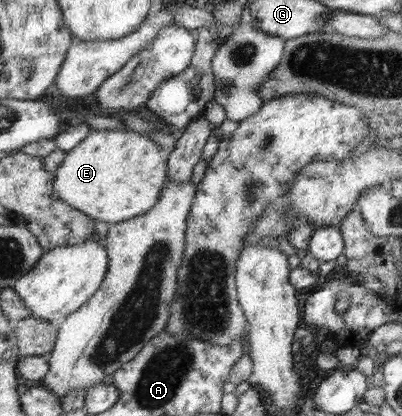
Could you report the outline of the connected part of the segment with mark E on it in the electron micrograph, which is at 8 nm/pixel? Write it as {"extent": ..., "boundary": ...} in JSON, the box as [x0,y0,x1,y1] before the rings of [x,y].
{"extent":[53,129,169,223],"boundary":[[[131,129],[128,130],[92,130],[91,134],[68,152],[67,158],[59,170],[55,170],[53,187],[63,201],[73,208],[89,215],[95,220],[106,223],[120,223],[151,210],[161,198],[161,190],[169,184],[168,157],[151,136]]]}

